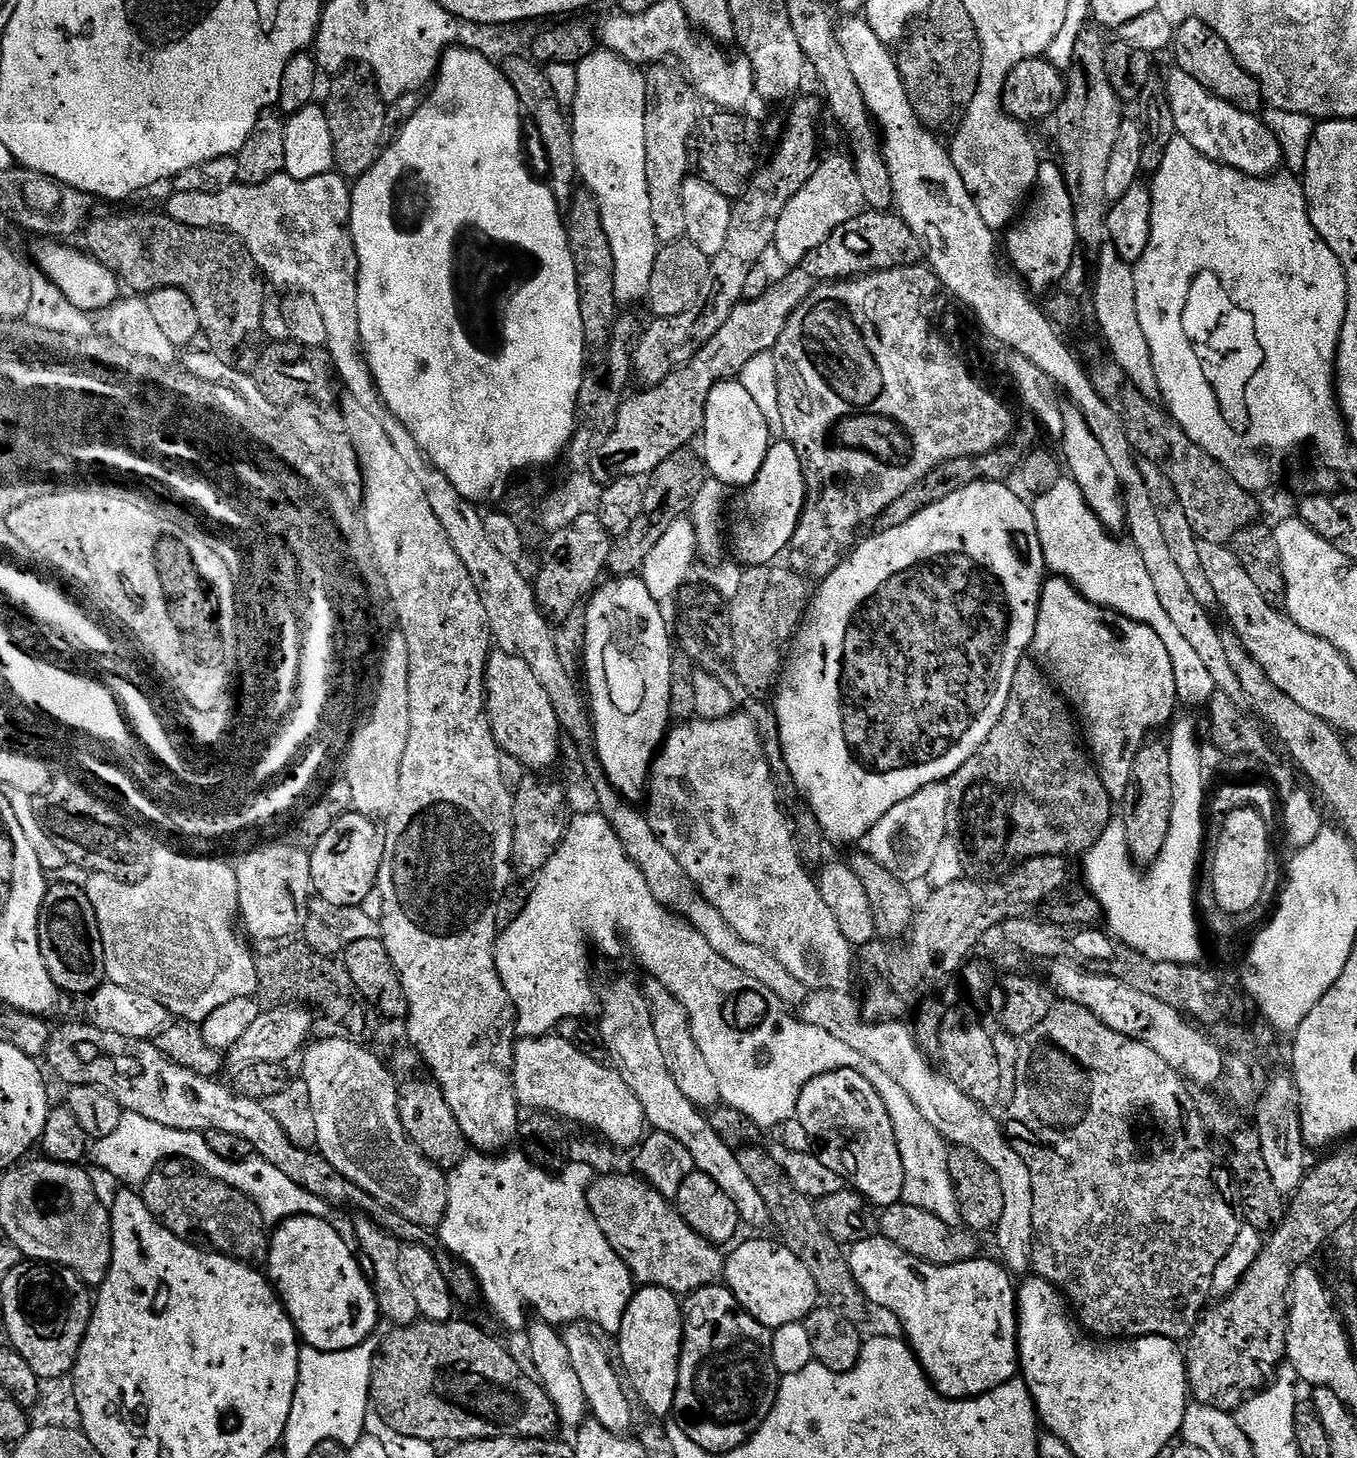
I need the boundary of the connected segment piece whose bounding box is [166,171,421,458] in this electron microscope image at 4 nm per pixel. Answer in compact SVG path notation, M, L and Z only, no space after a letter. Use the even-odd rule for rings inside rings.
M335 171L326 174L318 174L314 178L306 178L305 180L295 180L286 174L281 174L270 178L261 184L241 184L237 182L234 186L230 186L230 190L222 190L222 194L186 194L185 192L173 191L172 197L168 200L168 208L166 214L174 222L185 224L186 226L194 226L195 228L214 228L222 232L229 232L231 236L237 236L246 246L246 250L254 258L254 262L260 267L261 273L269 285L272 284L276 288L288 288L284 290L299 290L305 296L312 296L314 302L322 310L323 321L326 322L327 339L326 351L332 357L332 366L335 375L340 375L342 383L348 387L347 391L354 397L358 398L358 402L362 402L362 406L366 406L366 410L370 410L370 414L374 414L374 418L378 418L378 422L382 422L382 430L386 430L386 438L390 438L390 442L394 444L394 450L398 450L398 454L402 454L406 458L419 457L421 455L418 442L410 434L410 430L401 420L388 409L384 399L380 396L380 391L376 385L374 374L368 365L368 358L364 355L364 349L360 342L360 323L358 322L358 282L360 281L360 263L358 262L358 254L354 246L354 238L352 237L352 188L349 181L345 177L337 174Z

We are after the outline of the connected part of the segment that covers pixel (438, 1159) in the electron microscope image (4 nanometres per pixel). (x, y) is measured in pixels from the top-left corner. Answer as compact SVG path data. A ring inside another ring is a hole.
M428 1078L403 1081L399 1085L397 1108L406 1134L432 1164L443 1170L451 1170L458 1167L464 1157L469 1155L468 1140L458 1118L454 1118L454 1110L450 1110L439 1084Z

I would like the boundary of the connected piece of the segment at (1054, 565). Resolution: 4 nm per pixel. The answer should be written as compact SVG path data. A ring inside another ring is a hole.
M1061 478L1050 490L1036 496L1030 507L1038 526L1045 569L1053 577L1070 581L1090 602L1150 626L1150 630L1166 642L1166 654L1170 654L1174 666L1177 701L1188 708L1203 709L1208 705L1218 691L1214 678L1210 678L1210 670L1206 670L1202 658L1198 658L1198 650L1192 649L1190 642L1182 638L1178 626L1166 615L1136 547L1127 539L1116 540L1120 538L1102 526L1086 498L1082 498L1082 490L1078 490L1070 478Z

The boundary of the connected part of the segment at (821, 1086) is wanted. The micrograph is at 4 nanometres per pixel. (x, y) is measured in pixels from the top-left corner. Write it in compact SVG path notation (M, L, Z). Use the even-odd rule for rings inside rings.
M843 1068L806 1082L796 1103L795 1119L806 1126L806 1134L818 1145L821 1162L843 1176L869 1204L883 1210L903 1201L902 1154L898 1154L894 1126L886 1102L862 1074Z

